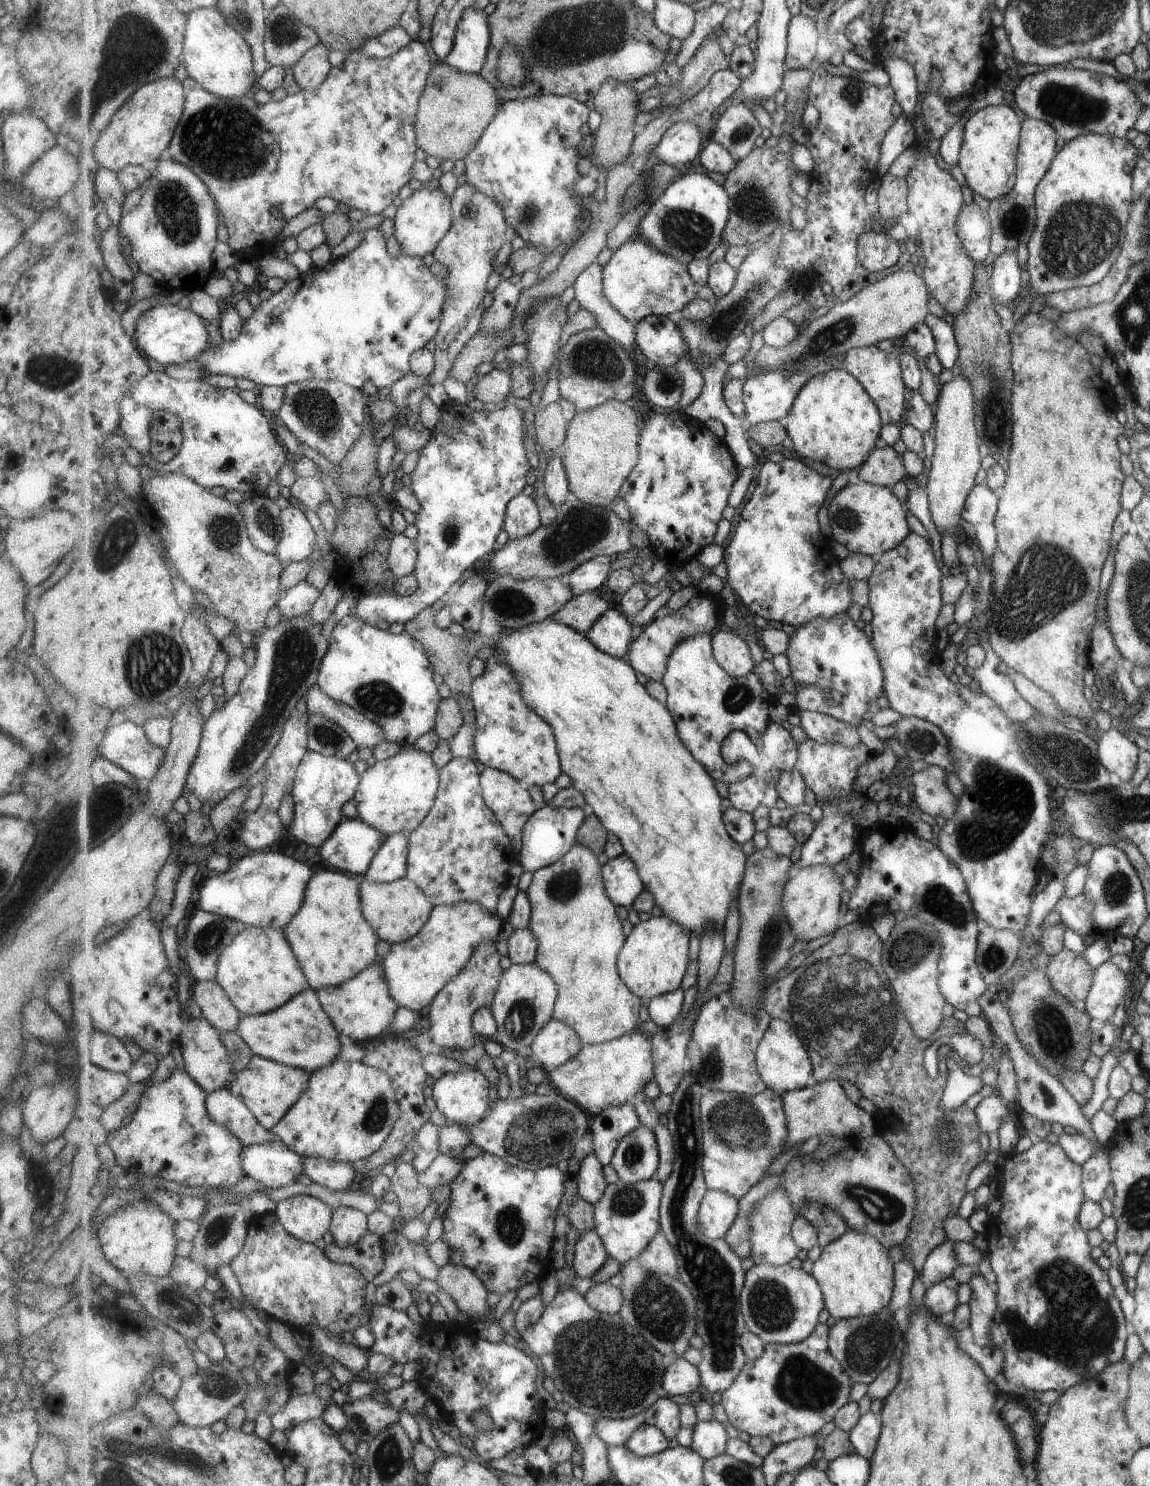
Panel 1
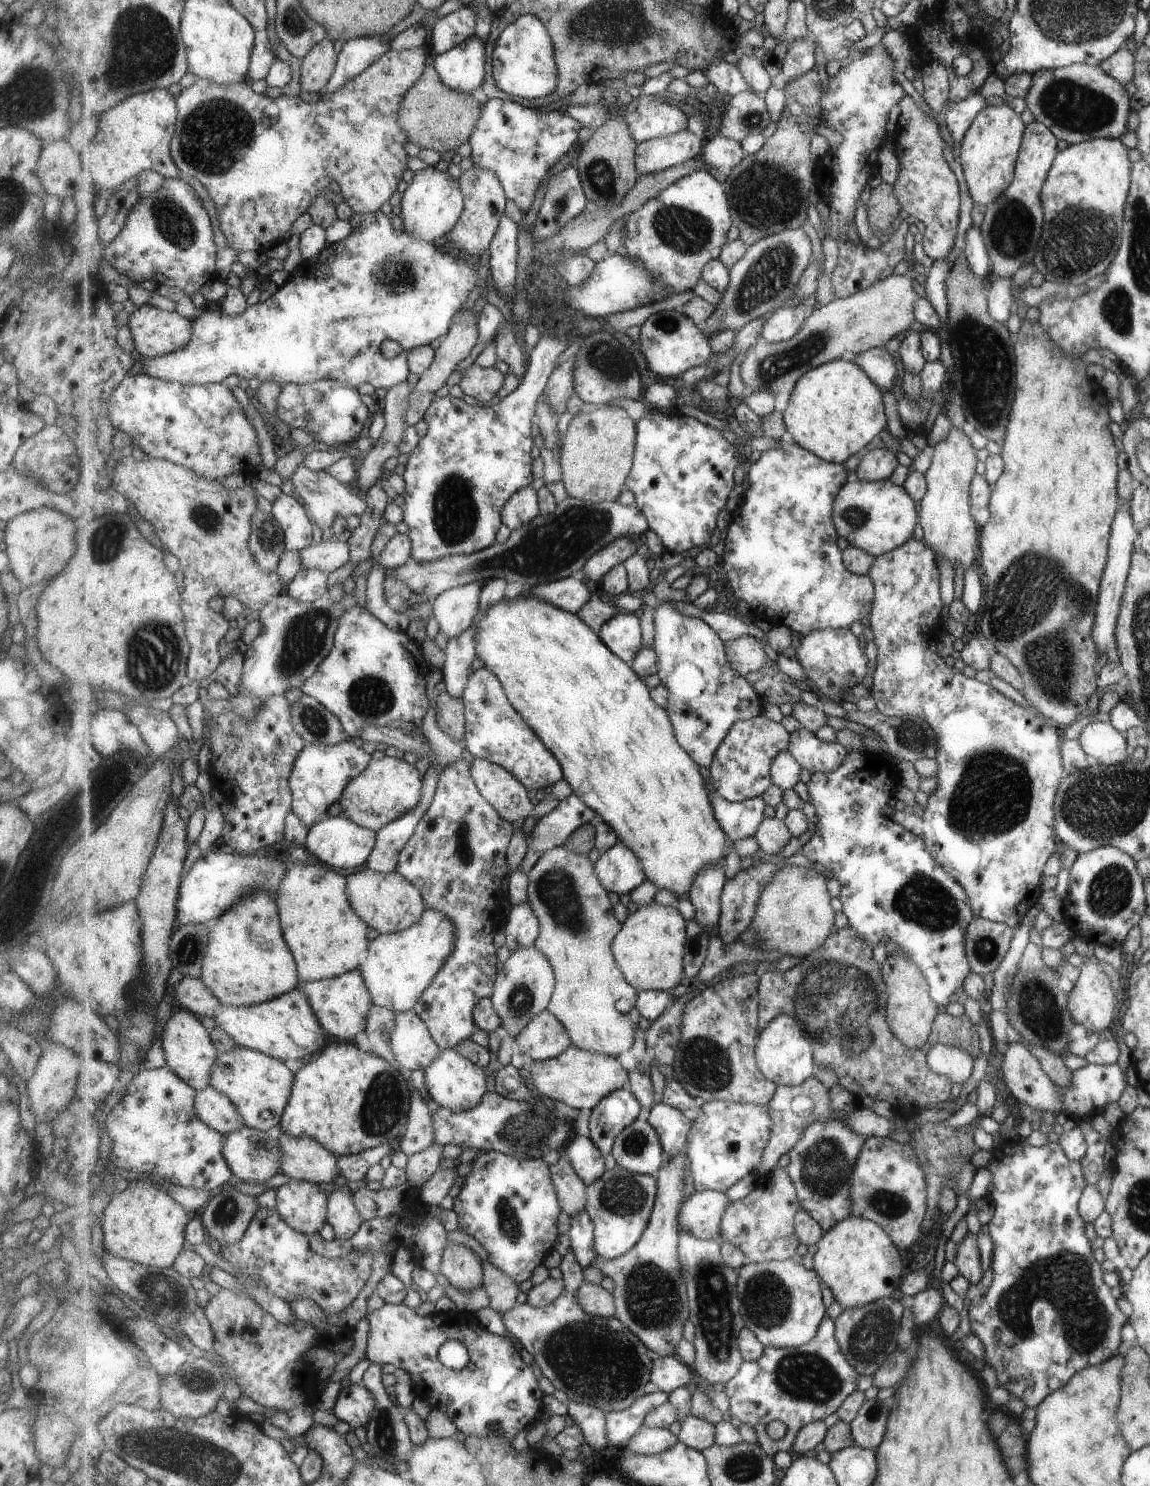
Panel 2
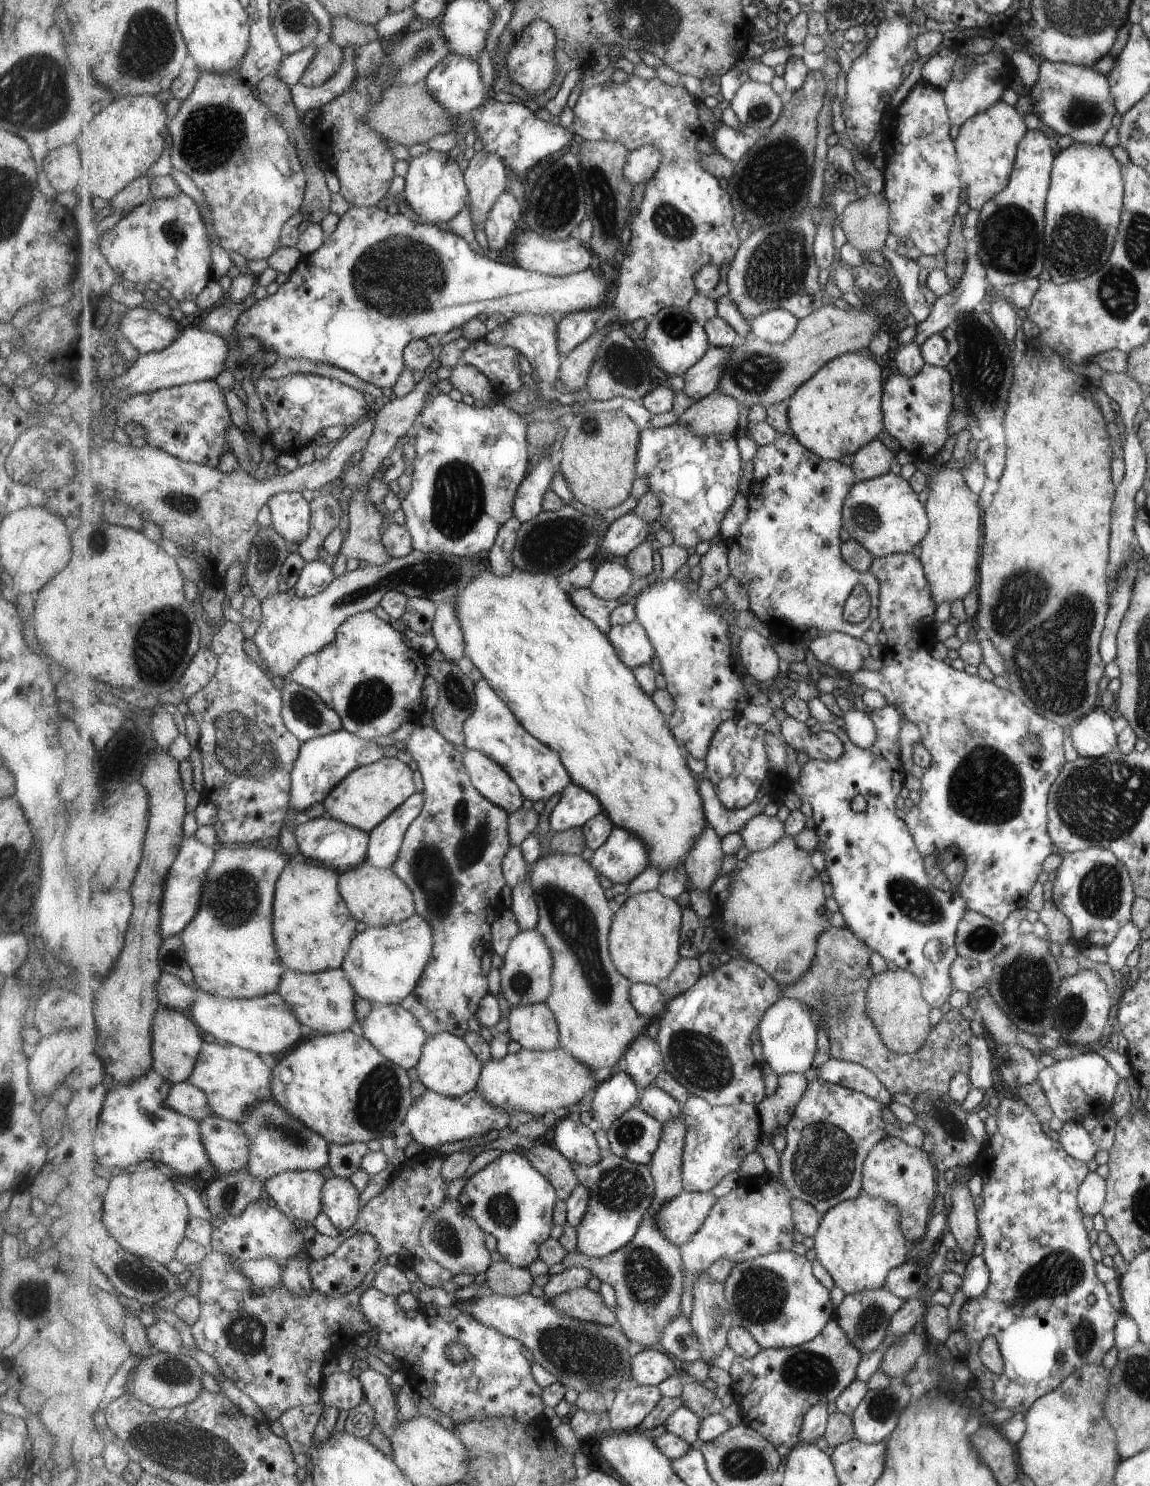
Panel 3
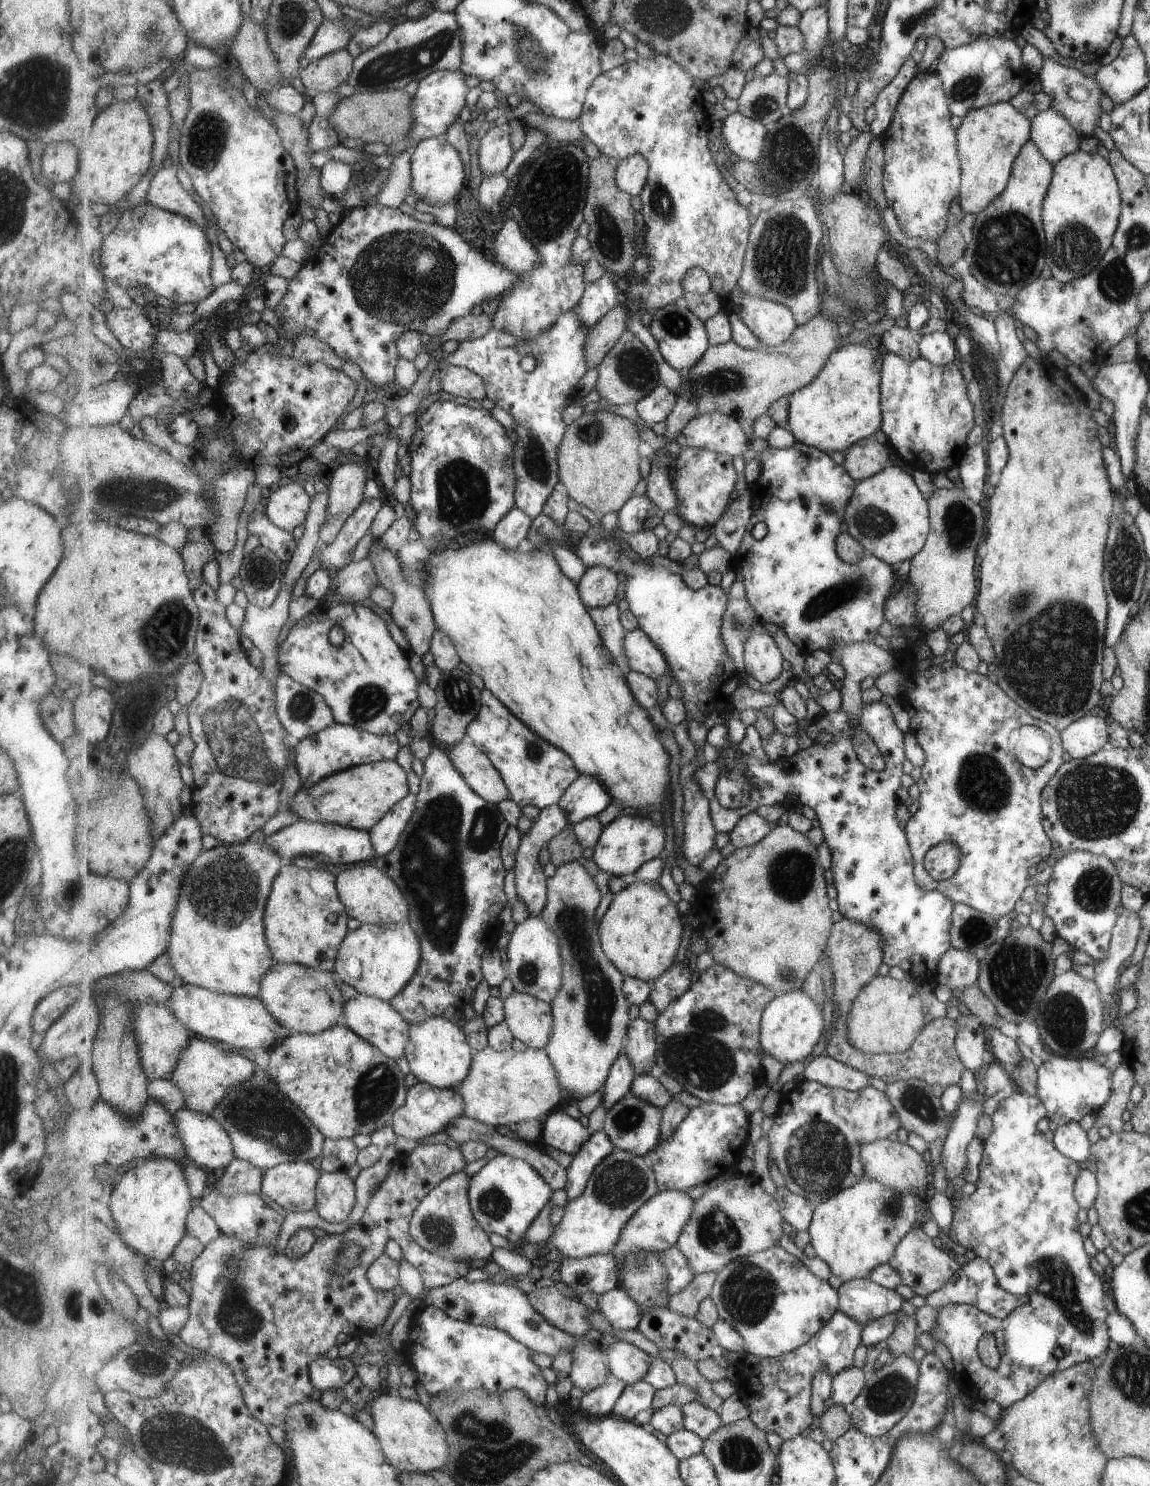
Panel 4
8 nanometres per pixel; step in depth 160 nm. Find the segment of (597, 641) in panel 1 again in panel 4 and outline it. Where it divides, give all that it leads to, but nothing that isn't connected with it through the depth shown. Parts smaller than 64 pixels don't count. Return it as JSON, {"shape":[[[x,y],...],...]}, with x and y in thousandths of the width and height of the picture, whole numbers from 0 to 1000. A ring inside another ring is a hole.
{"shape":[[[557,423],[546,425],[543,431],[546,451],[560,453],[571,457],[583,453],[583,449],[577,439],[568,430]]]}

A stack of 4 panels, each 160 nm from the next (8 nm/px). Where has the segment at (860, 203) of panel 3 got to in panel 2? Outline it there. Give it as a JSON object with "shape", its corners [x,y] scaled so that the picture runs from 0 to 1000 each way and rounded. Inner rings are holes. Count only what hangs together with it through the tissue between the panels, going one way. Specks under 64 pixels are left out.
{"shape":[[[766,122],[757,128],[757,132],[754,138],[754,148],[759,157],[764,155],[770,159],[770,155],[783,142],[783,137],[777,129],[776,124]]]}

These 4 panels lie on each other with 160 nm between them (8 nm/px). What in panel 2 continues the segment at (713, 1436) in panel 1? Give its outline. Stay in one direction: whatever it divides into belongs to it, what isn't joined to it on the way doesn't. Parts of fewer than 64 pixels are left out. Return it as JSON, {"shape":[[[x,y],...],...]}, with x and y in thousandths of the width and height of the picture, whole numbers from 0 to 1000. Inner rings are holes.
{"shape":[[[602,952],[590,956],[591,957],[590,969],[597,973],[612,977],[623,971],[623,960],[621,958],[606,954]]]}

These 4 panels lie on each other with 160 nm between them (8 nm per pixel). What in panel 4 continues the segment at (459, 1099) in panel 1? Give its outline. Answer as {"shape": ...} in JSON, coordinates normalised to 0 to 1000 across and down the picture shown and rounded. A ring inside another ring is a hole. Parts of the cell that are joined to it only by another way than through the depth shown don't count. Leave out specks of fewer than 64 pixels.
{"shape":[[[376,684],[370,688],[359,688],[357,697],[352,712],[364,728],[380,733],[396,733],[408,725],[413,709],[404,694],[397,688],[387,684]]]}

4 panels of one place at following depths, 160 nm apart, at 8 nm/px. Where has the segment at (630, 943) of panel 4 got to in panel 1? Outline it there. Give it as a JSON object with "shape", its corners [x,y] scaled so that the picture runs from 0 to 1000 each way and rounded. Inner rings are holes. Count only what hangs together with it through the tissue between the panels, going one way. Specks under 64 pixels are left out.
{"shape":[[[577,615],[550,624],[540,639],[537,651],[545,664],[561,673],[588,667],[593,664],[600,649],[601,630],[590,620]]]}

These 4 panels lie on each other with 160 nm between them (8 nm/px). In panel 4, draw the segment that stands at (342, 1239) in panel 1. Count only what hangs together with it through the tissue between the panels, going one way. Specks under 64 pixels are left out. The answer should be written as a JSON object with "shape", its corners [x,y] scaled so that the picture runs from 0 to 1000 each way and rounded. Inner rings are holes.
{"shape":[[[301,788],[282,789],[275,800],[275,814],[286,823],[296,823],[306,818],[311,809],[310,794]]]}

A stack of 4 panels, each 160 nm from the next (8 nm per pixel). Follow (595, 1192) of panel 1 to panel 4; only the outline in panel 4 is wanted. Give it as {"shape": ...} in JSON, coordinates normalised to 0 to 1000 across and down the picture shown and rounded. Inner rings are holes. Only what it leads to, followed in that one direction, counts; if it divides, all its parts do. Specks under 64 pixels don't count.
{"shape":[[[490,746],[482,747],[472,753],[470,766],[477,773],[483,773],[499,779],[516,764],[503,754],[491,750]]]}

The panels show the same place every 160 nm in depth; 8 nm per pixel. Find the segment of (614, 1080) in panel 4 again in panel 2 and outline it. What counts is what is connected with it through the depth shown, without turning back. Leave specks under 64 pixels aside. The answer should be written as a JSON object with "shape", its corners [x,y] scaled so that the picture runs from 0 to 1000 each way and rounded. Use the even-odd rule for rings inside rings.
{"shape":[[[543,731],[527,738],[515,747],[511,763],[525,778],[532,777],[535,766],[556,752],[559,745],[547,731]]]}

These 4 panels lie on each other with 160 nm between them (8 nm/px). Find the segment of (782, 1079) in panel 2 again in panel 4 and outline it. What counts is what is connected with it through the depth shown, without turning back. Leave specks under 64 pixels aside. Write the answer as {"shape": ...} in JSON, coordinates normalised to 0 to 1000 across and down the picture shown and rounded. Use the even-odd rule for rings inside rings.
{"shape":[[[697,666],[681,668],[674,671],[665,678],[662,687],[662,703],[665,709],[673,711],[677,715],[701,715],[705,708],[716,697],[716,680],[707,672]]]}

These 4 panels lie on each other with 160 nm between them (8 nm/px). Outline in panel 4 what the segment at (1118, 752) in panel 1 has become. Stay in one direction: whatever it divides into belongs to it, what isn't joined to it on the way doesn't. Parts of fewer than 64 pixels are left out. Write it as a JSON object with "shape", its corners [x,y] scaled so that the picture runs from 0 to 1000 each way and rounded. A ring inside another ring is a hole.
{"shape":[[[953,480],[941,482],[923,491],[926,506],[931,511],[943,511],[954,506],[963,497],[964,485]]]}

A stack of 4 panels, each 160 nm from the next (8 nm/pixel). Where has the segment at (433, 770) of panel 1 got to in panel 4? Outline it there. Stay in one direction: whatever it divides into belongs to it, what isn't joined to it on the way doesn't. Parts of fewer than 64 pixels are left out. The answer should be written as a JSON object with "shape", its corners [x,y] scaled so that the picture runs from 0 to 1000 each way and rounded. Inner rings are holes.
{"shape":[[[343,511],[310,515],[285,522],[275,528],[264,529],[251,542],[262,551],[322,559],[342,542],[357,534],[355,522],[355,518]]]}

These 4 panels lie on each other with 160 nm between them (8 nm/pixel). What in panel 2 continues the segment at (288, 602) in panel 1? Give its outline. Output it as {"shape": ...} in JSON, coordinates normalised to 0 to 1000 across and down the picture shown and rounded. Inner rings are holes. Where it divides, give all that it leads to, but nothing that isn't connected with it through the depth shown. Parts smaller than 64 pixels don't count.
{"shape":[[[263,383],[253,390],[250,400],[256,403],[272,405],[283,401],[286,397],[286,388],[283,385],[274,383]]]}

